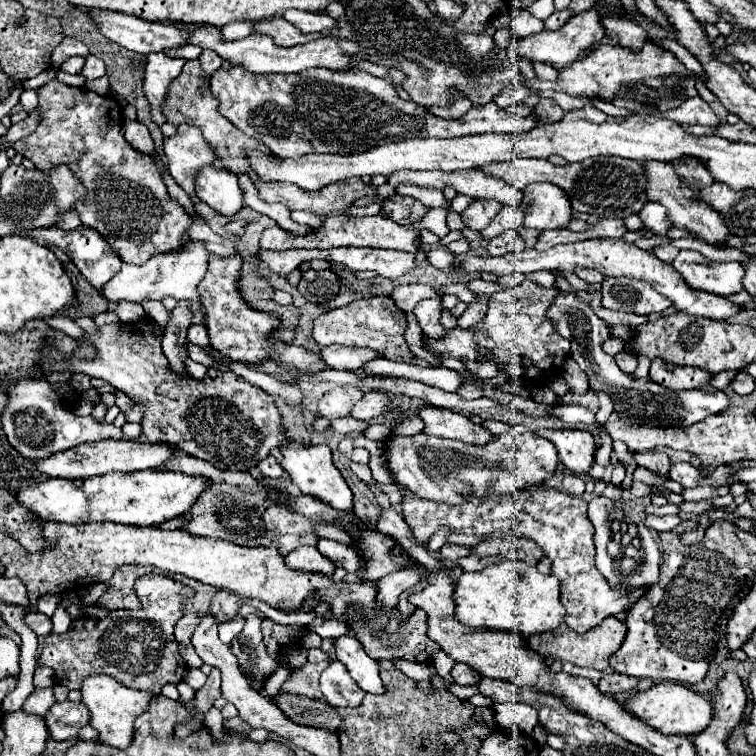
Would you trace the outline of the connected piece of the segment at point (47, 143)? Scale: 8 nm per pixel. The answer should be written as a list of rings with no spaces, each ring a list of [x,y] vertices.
[[[50,80],[38,88],[38,100],[38,128],[11,146],[38,168],[66,164],[74,170],[88,190],[86,204],[78,204],[84,226],[100,232],[126,264],[146,264],[156,254],[182,252],[192,242],[186,234],[192,220],[168,196],[156,162],[122,136],[124,116],[116,98]]]

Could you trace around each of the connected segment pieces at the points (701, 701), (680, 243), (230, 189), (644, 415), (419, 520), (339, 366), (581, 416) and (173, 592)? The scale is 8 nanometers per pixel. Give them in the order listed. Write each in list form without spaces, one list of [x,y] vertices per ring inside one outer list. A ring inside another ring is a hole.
[[[660,682],[652,688],[638,692],[632,700],[624,704],[630,712],[634,712],[640,720],[644,720],[648,726],[664,732],[664,734],[682,734],[682,736],[694,736],[706,730],[706,726],[712,722],[712,700],[706,694],[694,692],[688,686],[676,684],[676,682]]]
[[[693,238],[672,239],[670,244],[676,246],[679,250],[696,250],[710,261],[716,263],[730,261],[746,262],[750,257],[749,254],[743,252],[741,249],[735,247],[715,248],[702,240],[697,240]]]
[[[216,166],[202,168],[202,172],[198,172],[196,194],[220,216],[232,218],[244,208],[244,192],[238,186],[238,178]]]
[[[538,271],[526,275],[526,278],[546,288],[556,290],[556,298],[552,306],[548,308],[546,316],[552,320],[554,328],[560,332],[560,336],[568,338],[572,342],[570,356],[578,362],[578,366],[586,372],[590,380],[592,390],[604,390],[614,398],[616,412],[630,412],[638,414],[640,422],[638,424],[650,424],[650,426],[666,426],[666,424],[678,424],[678,426],[690,426],[714,412],[722,412],[722,408],[728,408],[728,396],[722,390],[682,390],[674,392],[668,388],[662,388],[660,384],[652,380],[636,380],[632,374],[624,374],[614,356],[608,356],[602,350],[602,342],[612,336],[610,326],[596,316],[590,304],[580,300],[572,292],[562,292],[560,288],[555,288],[555,277],[550,271]]]
[[[534,484],[518,494],[486,494],[480,498],[468,498],[462,504],[450,506],[444,502],[434,502],[416,496],[408,488],[402,488],[402,516],[412,530],[412,538],[426,546],[428,540],[438,532],[438,528],[452,528],[452,532],[472,534],[486,538],[492,542],[496,538],[506,536],[524,536],[534,540],[544,554],[552,560],[552,574],[564,574],[562,578],[562,604],[566,608],[566,624],[584,634],[596,628],[604,618],[624,614],[630,604],[634,604],[642,594],[644,586],[640,588],[612,588],[610,582],[598,572],[594,564],[594,528],[586,516],[586,500],[582,496],[570,496],[556,488],[548,488],[544,484]]]
[[[338,344],[320,348],[320,354],[322,354],[322,360],[334,370],[356,370],[364,362],[378,358],[378,354],[370,352],[368,348],[346,348]]]
[[[572,404],[572,406],[558,406],[552,410],[552,414],[564,422],[570,422],[570,424],[588,424],[588,426],[598,426],[596,424],[596,418],[594,414],[584,408],[584,406],[578,406],[578,404]]]
[[[160,574],[140,576],[136,580],[136,594],[138,594],[140,604],[142,604],[140,610],[116,610],[116,612],[110,612],[110,616],[100,618],[100,620],[98,618],[88,618],[88,616],[72,620],[68,632],[64,632],[60,636],[48,634],[44,638],[42,654],[40,654],[38,664],[52,668],[54,676],[56,676],[56,682],[66,686],[68,690],[80,690],[82,680],[92,672],[114,676],[126,688],[146,690],[146,692],[154,692],[154,694],[158,694],[160,688],[168,682],[172,682],[172,684],[182,682],[186,666],[184,666],[182,658],[178,656],[178,642],[174,638],[174,626],[182,616],[178,590],[190,590],[190,588],[186,588],[184,584],[180,584],[176,580],[160,576]]]

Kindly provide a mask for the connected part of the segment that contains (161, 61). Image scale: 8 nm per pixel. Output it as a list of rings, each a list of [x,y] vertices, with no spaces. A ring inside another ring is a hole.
[[[150,54],[148,64],[146,64],[146,78],[144,78],[144,94],[152,106],[152,118],[160,126],[164,124],[162,112],[160,112],[160,102],[162,96],[166,94],[166,88],[170,80],[174,80],[186,60],[182,58],[170,58],[166,54]]]

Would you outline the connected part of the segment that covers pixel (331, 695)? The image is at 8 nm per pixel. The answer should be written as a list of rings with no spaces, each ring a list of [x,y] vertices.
[[[338,660],[330,662],[330,666],[320,676],[320,690],[324,700],[332,706],[358,706],[364,698],[362,688],[350,678],[346,666]]]

